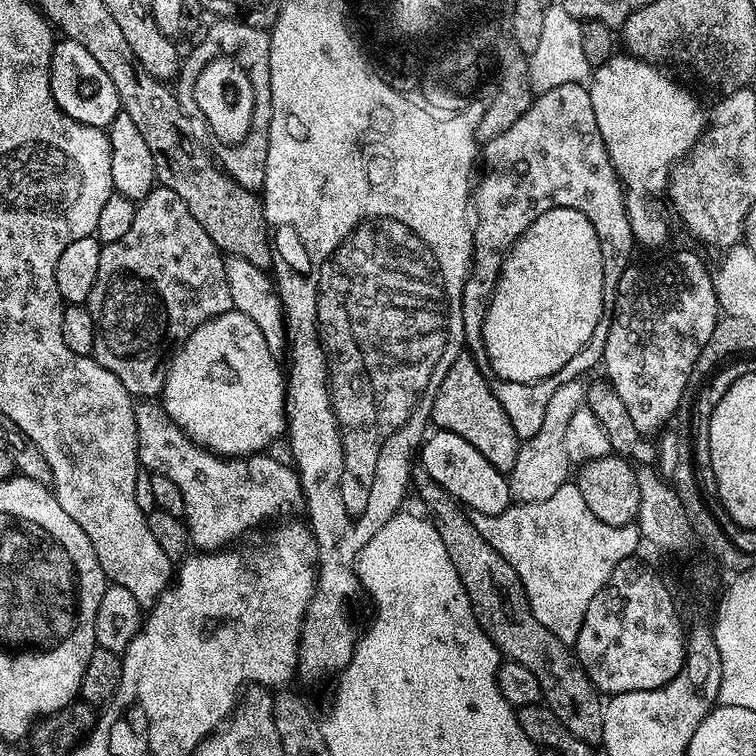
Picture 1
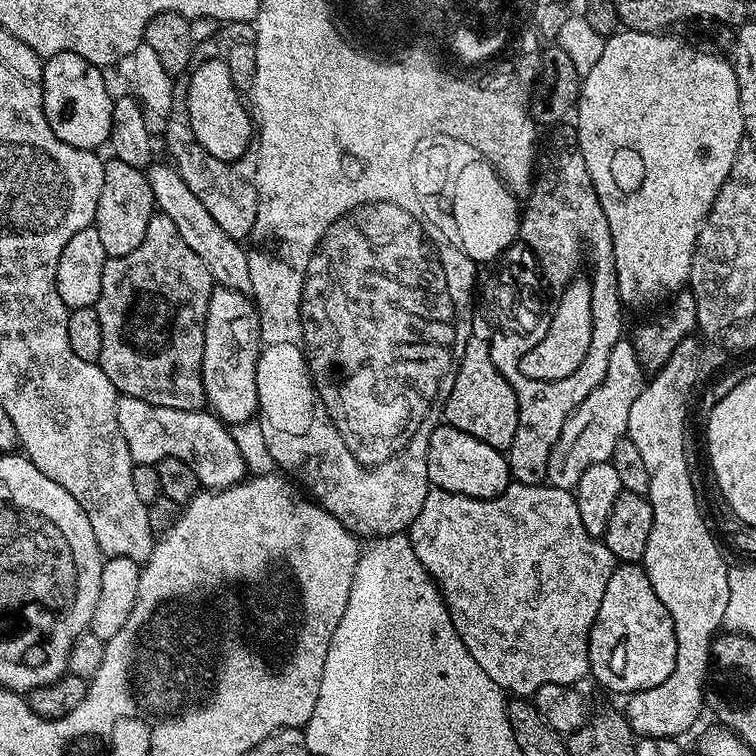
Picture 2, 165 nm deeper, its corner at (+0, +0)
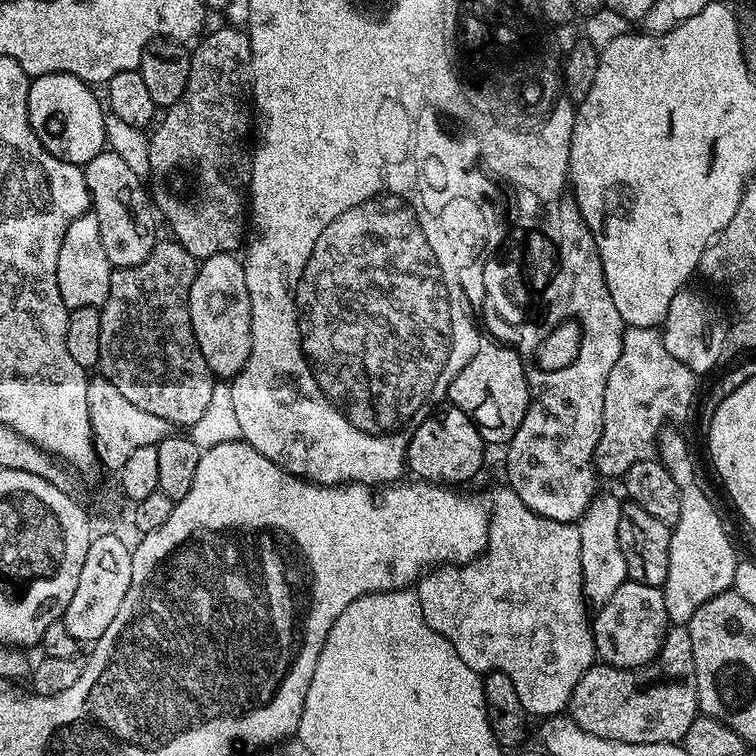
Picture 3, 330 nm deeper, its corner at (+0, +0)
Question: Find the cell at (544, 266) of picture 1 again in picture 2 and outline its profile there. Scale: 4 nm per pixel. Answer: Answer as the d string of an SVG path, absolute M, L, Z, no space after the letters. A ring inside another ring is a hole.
M582 276L575 277L561 291L559 298L546 336L521 359L519 375L536 381L558 381L572 374L585 358L593 330L591 281L585 277L582 279Z

